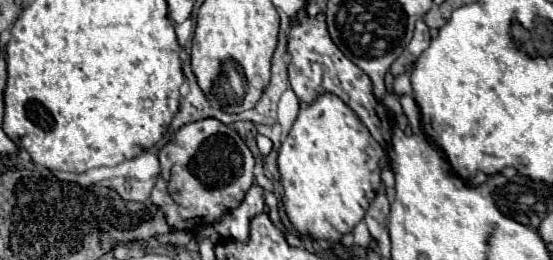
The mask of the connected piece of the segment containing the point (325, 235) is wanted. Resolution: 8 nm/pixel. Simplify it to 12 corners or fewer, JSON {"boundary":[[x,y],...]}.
{"boundary":[[336,95],[302,105],[278,151],[300,235],[340,243],[386,153]]}

